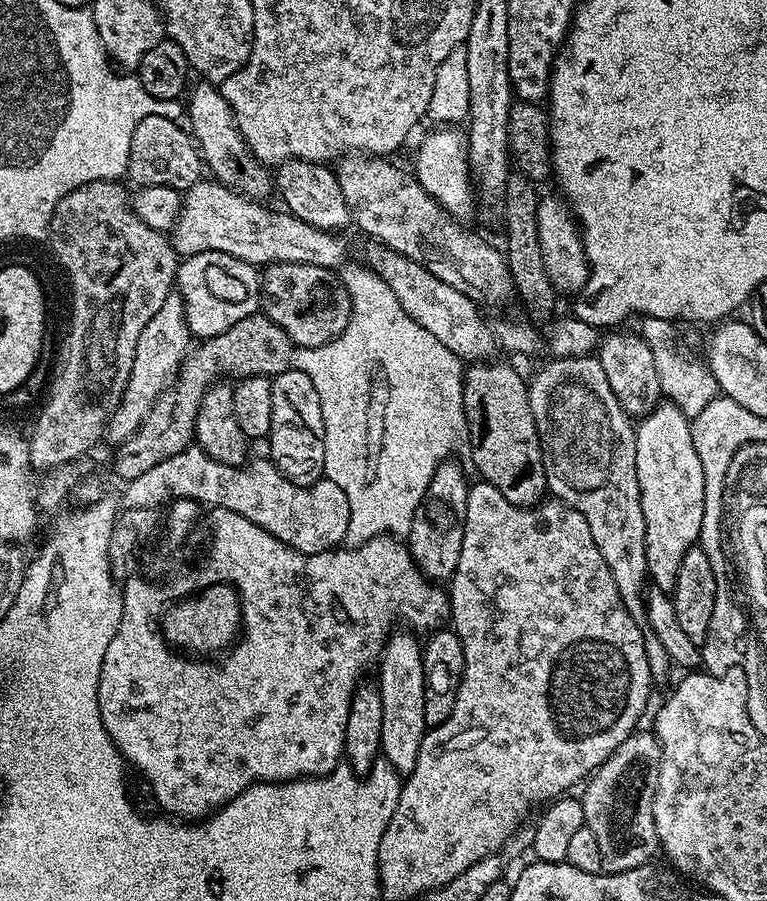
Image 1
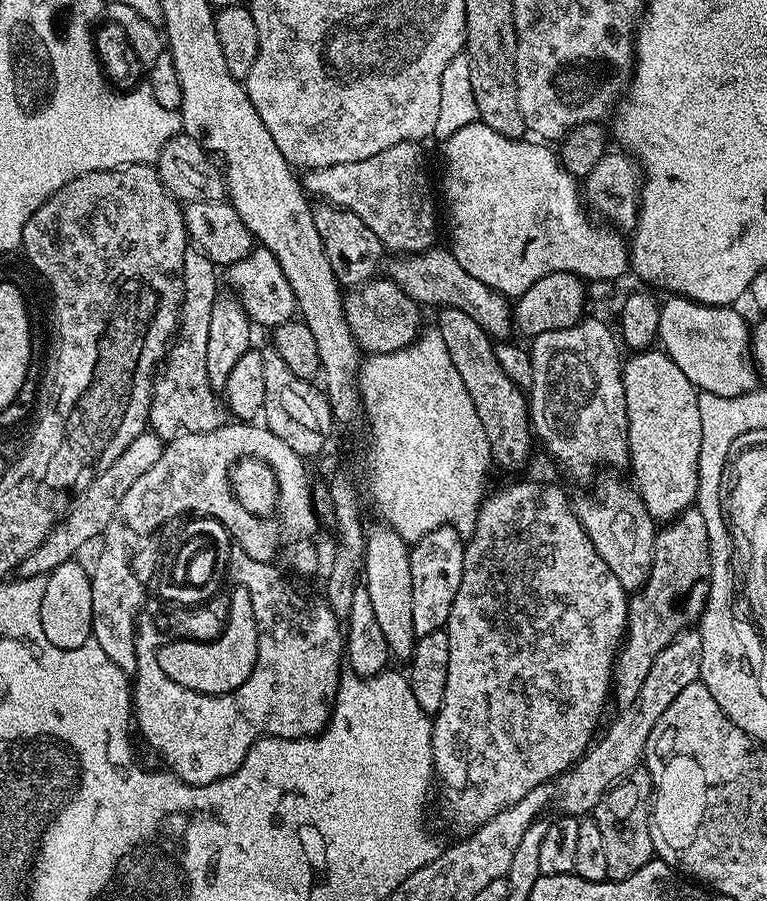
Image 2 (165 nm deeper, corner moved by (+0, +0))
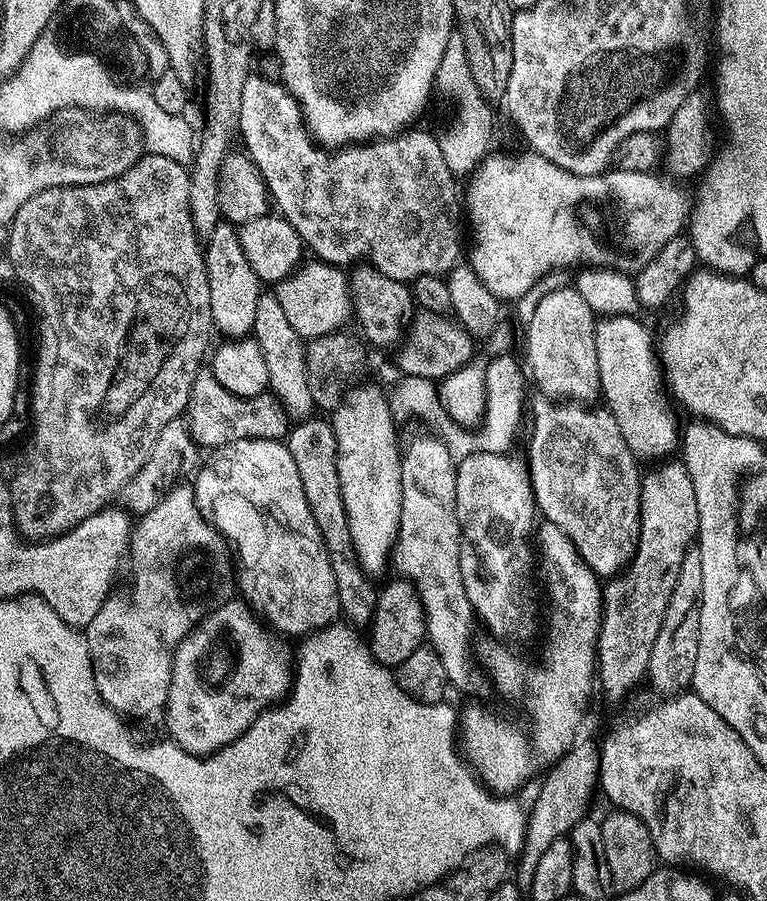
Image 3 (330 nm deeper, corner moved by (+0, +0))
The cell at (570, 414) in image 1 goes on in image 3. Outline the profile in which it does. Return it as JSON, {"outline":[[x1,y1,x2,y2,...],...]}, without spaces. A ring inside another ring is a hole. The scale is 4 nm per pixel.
{"outline":[[575,286,543,293,541,300,532,308,532,317,528,320,528,333,524,336,524,352,528,355,526,368,536,379,539,391,553,398,567,398,572,402,592,402,600,396,600,379,598,378,598,346,594,346,594,334,598,316,586,306,582,294]]}

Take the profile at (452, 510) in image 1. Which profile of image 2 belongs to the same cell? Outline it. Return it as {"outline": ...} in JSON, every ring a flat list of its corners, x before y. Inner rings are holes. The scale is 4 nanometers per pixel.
{"outline":[[443,524,411,545,408,557,410,579,414,585,412,617,416,637,431,634,447,625,450,606,454,606,454,594,458,594,458,586,462,586,465,543,465,537,460,536,456,528]]}

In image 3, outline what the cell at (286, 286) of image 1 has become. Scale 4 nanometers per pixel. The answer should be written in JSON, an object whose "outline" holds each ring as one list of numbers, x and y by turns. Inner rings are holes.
{"outline":[[417,311,395,349,396,364,404,376,417,376,433,382,440,382,445,376,473,363,473,336,451,315]]}

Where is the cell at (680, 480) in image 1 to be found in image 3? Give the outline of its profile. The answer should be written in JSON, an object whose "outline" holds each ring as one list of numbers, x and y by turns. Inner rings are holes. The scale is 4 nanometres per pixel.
{"outline":[[605,316,597,319,594,346,598,346,600,396,610,410,610,414,614,414,614,422,618,422,618,430,622,430,622,438,626,438,626,446,630,446,630,450,640,462,645,462,644,460,660,462,671,457,675,453,672,451,675,448,677,451,681,447,682,424,676,421,677,409,666,391,654,336,648,333,647,326,636,316]]}

